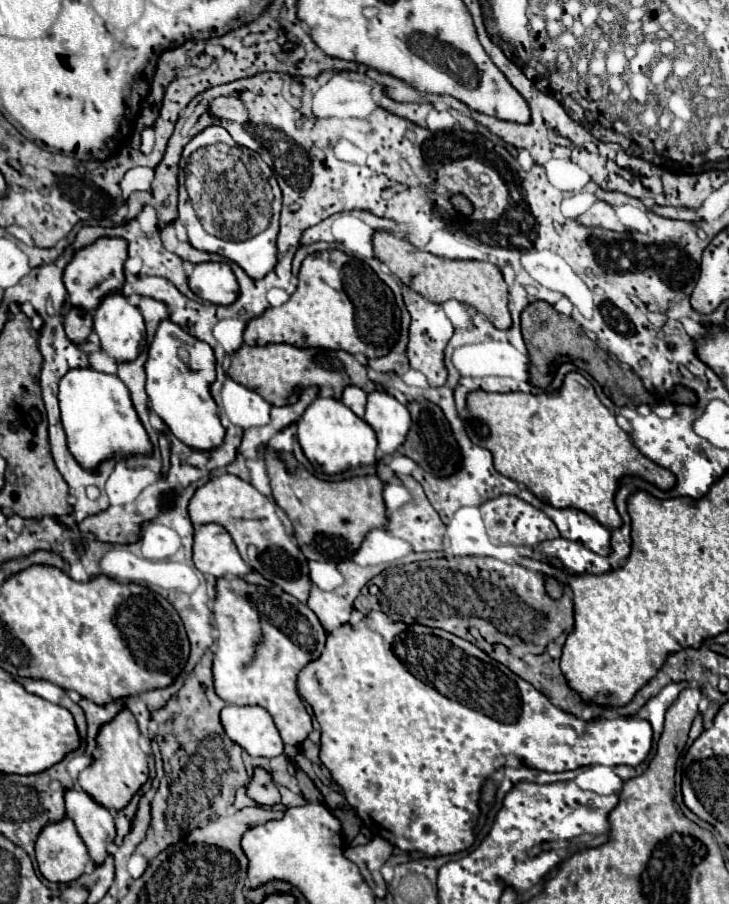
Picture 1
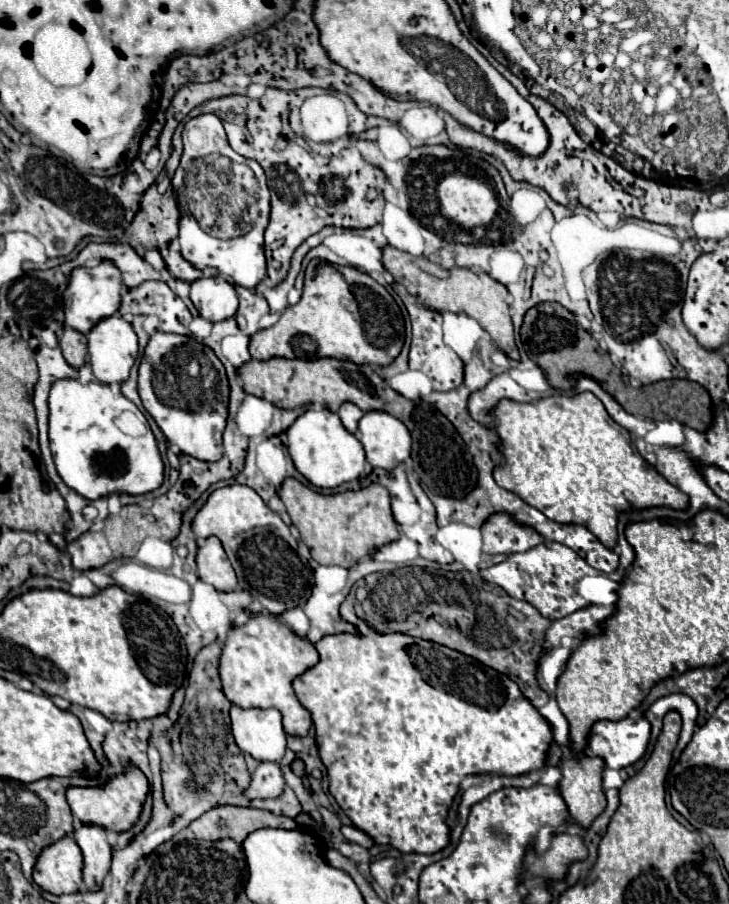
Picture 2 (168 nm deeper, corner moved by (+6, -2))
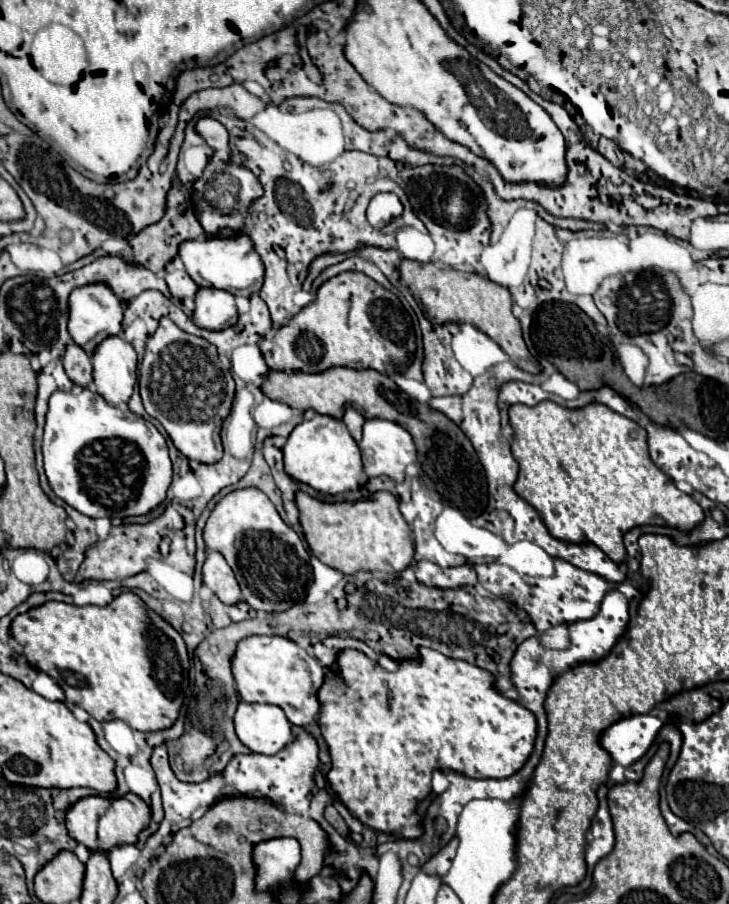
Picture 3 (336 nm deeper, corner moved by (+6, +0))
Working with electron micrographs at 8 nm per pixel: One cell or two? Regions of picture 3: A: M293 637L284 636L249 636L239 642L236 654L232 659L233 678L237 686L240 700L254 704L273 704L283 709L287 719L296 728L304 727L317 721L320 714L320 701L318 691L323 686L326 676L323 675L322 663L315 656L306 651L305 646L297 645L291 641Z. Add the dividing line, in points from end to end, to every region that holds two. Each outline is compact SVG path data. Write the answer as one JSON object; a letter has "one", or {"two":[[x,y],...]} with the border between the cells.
{"A":"one"}

